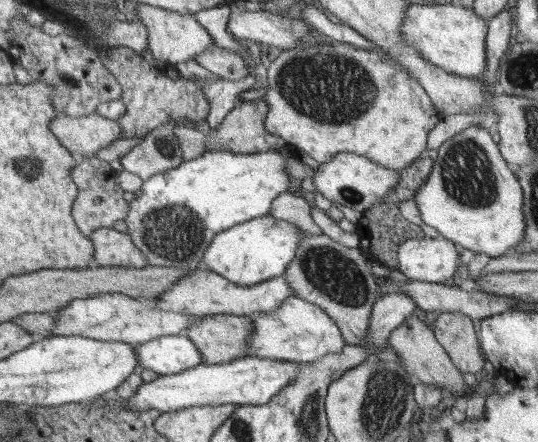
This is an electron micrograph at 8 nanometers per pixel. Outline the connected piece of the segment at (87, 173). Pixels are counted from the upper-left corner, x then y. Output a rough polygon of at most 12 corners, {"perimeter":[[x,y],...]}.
{"perimeter":[[81,157],[71,177],[79,193],[72,216],[92,235],[125,219],[130,205],[115,197],[113,172]]}

